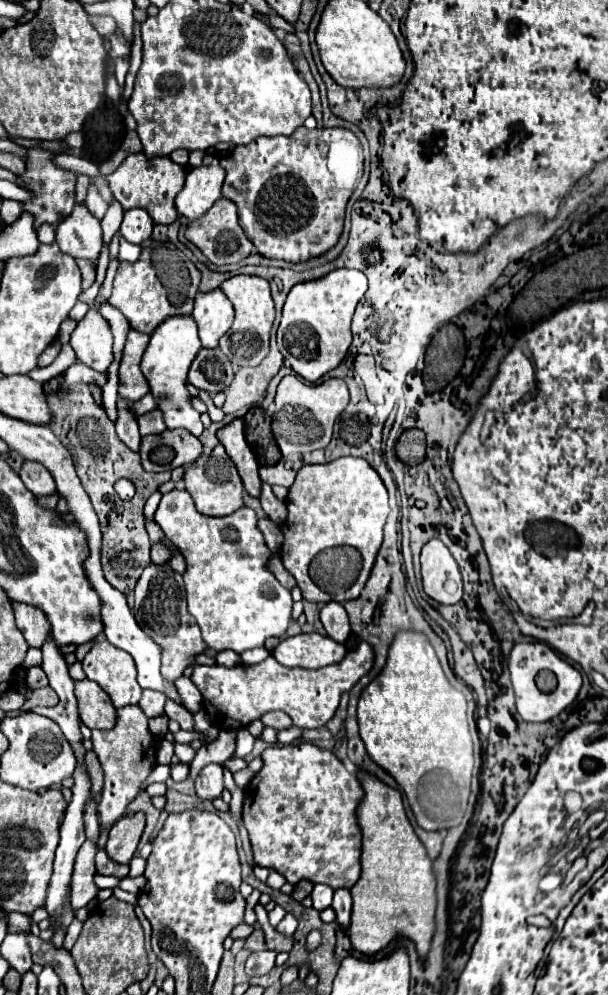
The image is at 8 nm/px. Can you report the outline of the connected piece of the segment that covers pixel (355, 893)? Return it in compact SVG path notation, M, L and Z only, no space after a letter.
M358 771L358 777L366 791L358 809L364 849L360 881L350 889L354 907L348 937L356 951L370 957L404 937L416 945L416 951L424 961L436 933L436 875L432 859L426 855L422 841L406 817L402 795L364 771Z

